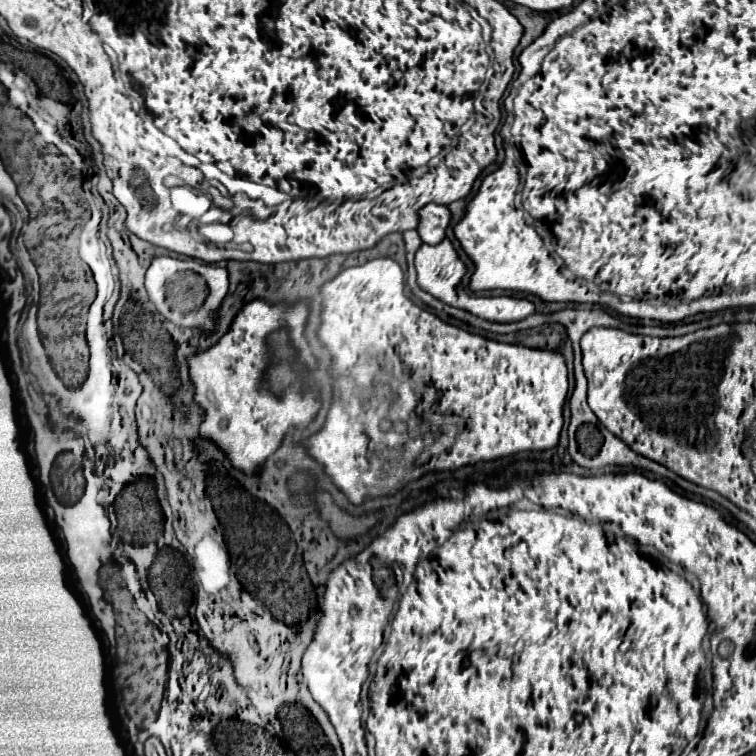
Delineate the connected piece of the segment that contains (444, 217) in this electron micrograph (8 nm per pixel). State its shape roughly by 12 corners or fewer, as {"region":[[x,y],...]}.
{"region":[[447,206],[421,208],[417,232],[425,244],[445,240],[451,212]]}

